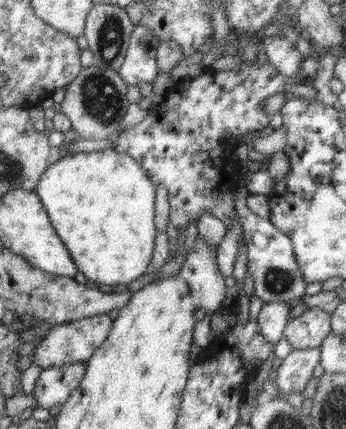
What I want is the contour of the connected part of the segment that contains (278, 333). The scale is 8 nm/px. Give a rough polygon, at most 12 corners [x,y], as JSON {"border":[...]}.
{"border":[[264,303],[257,317],[261,335],[276,343],[283,338],[291,307]]}

